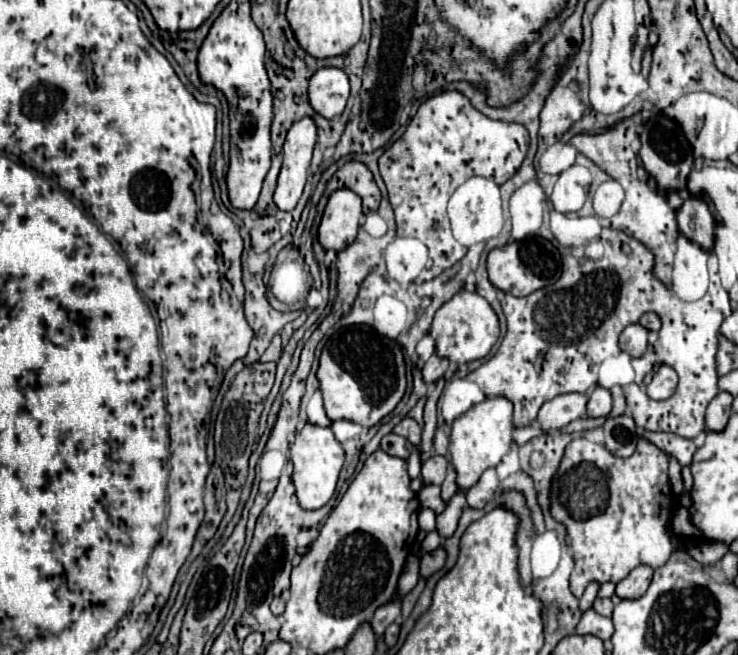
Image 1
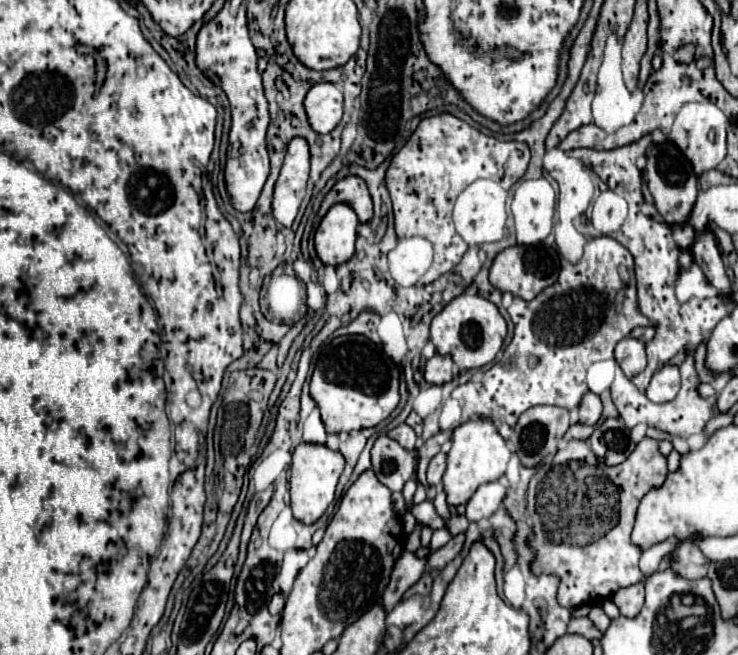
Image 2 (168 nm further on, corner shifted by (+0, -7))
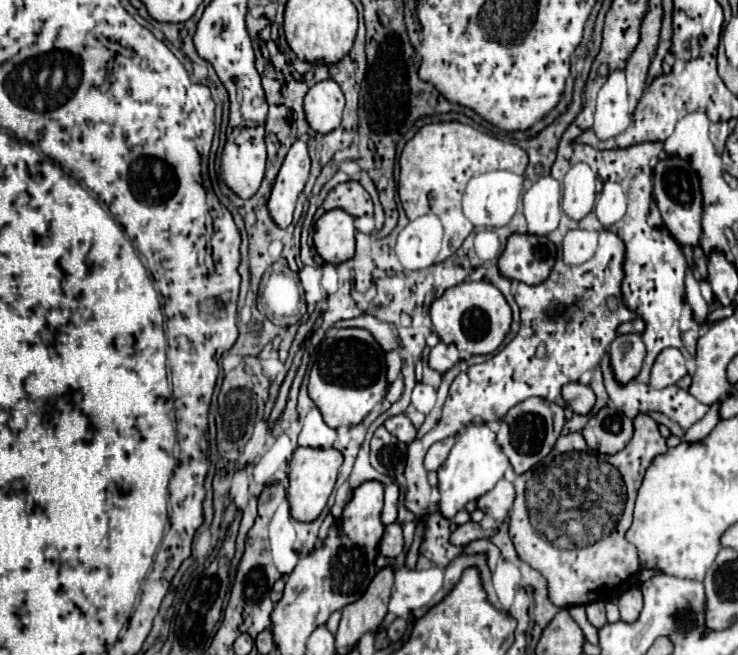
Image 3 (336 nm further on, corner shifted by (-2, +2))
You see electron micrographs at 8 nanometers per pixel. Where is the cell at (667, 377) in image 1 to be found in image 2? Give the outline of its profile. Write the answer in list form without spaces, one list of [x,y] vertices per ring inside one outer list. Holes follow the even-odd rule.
[[[664,365],[654,375],[646,389],[646,395],[654,403],[666,403],[676,397],[680,389],[680,371],[676,365]]]

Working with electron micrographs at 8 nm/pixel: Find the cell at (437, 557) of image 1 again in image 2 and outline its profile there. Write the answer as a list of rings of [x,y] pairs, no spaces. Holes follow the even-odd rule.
[[[464,533],[454,535],[444,547],[440,547],[438,551],[434,551],[434,553],[428,557],[428,565],[430,565],[430,567],[446,567],[446,565],[462,551],[464,539],[466,539]]]

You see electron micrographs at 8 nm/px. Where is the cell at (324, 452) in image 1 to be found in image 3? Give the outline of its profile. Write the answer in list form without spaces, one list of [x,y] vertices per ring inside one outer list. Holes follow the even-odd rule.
[[[298,446],[290,460],[290,488],[288,488],[288,502],[290,514],[300,522],[312,522],[324,510],[328,496],[334,490],[338,470],[342,466],[342,452],[336,448],[304,448]]]

